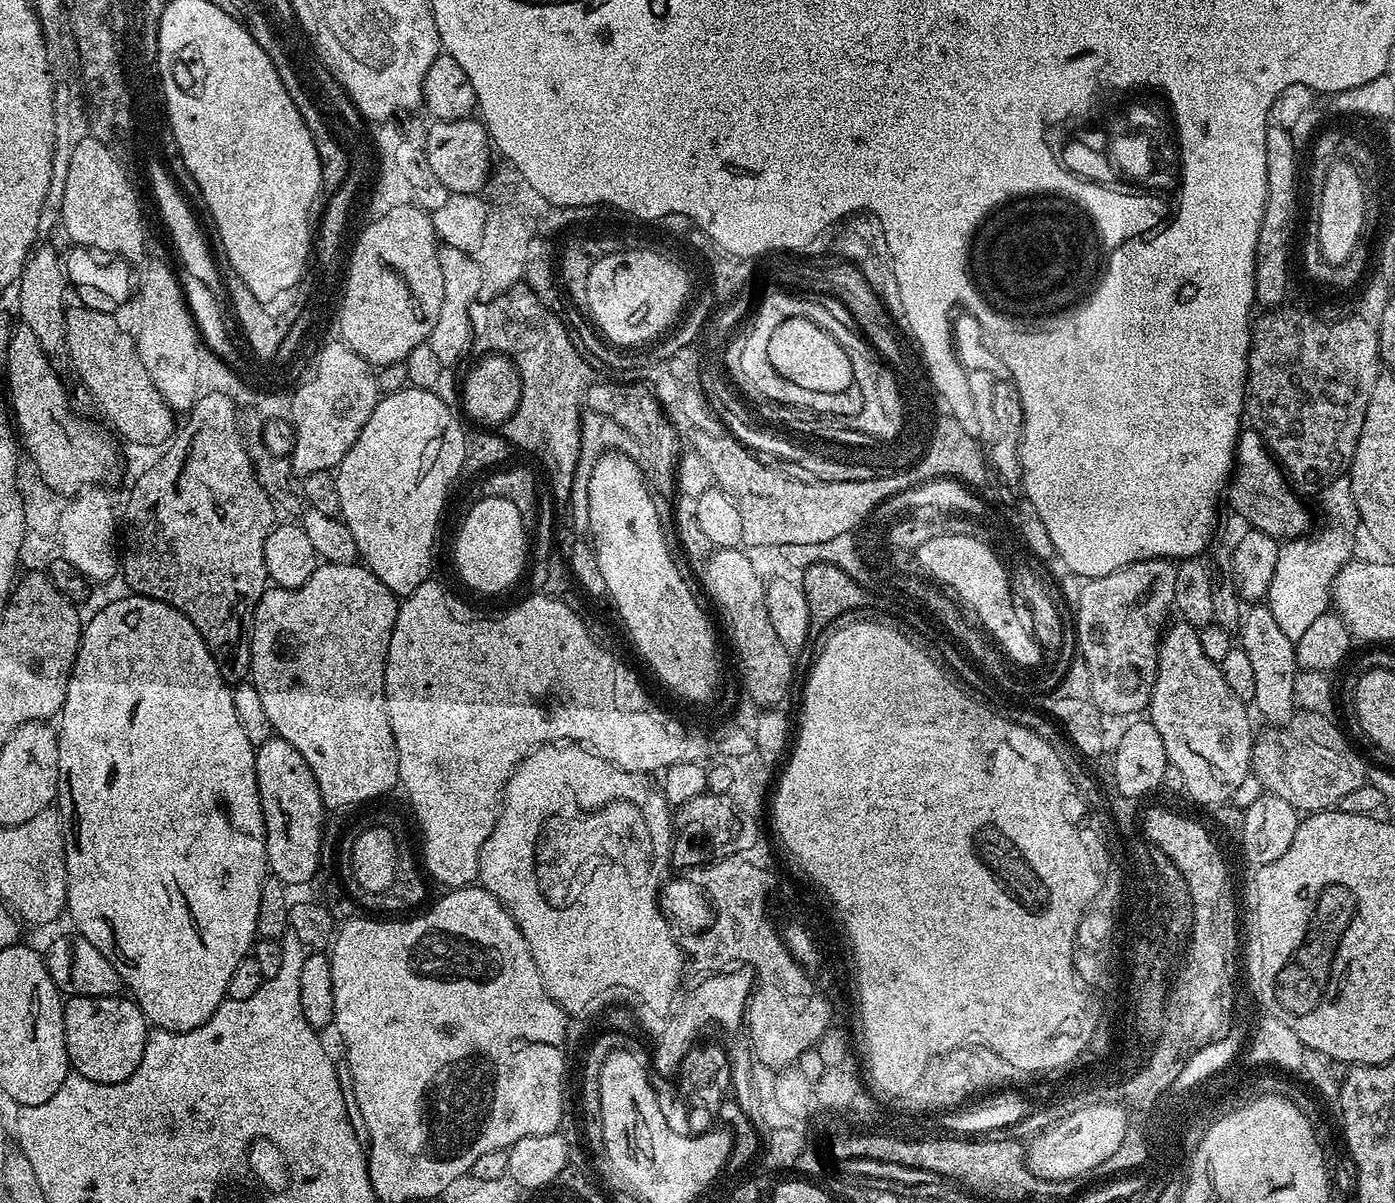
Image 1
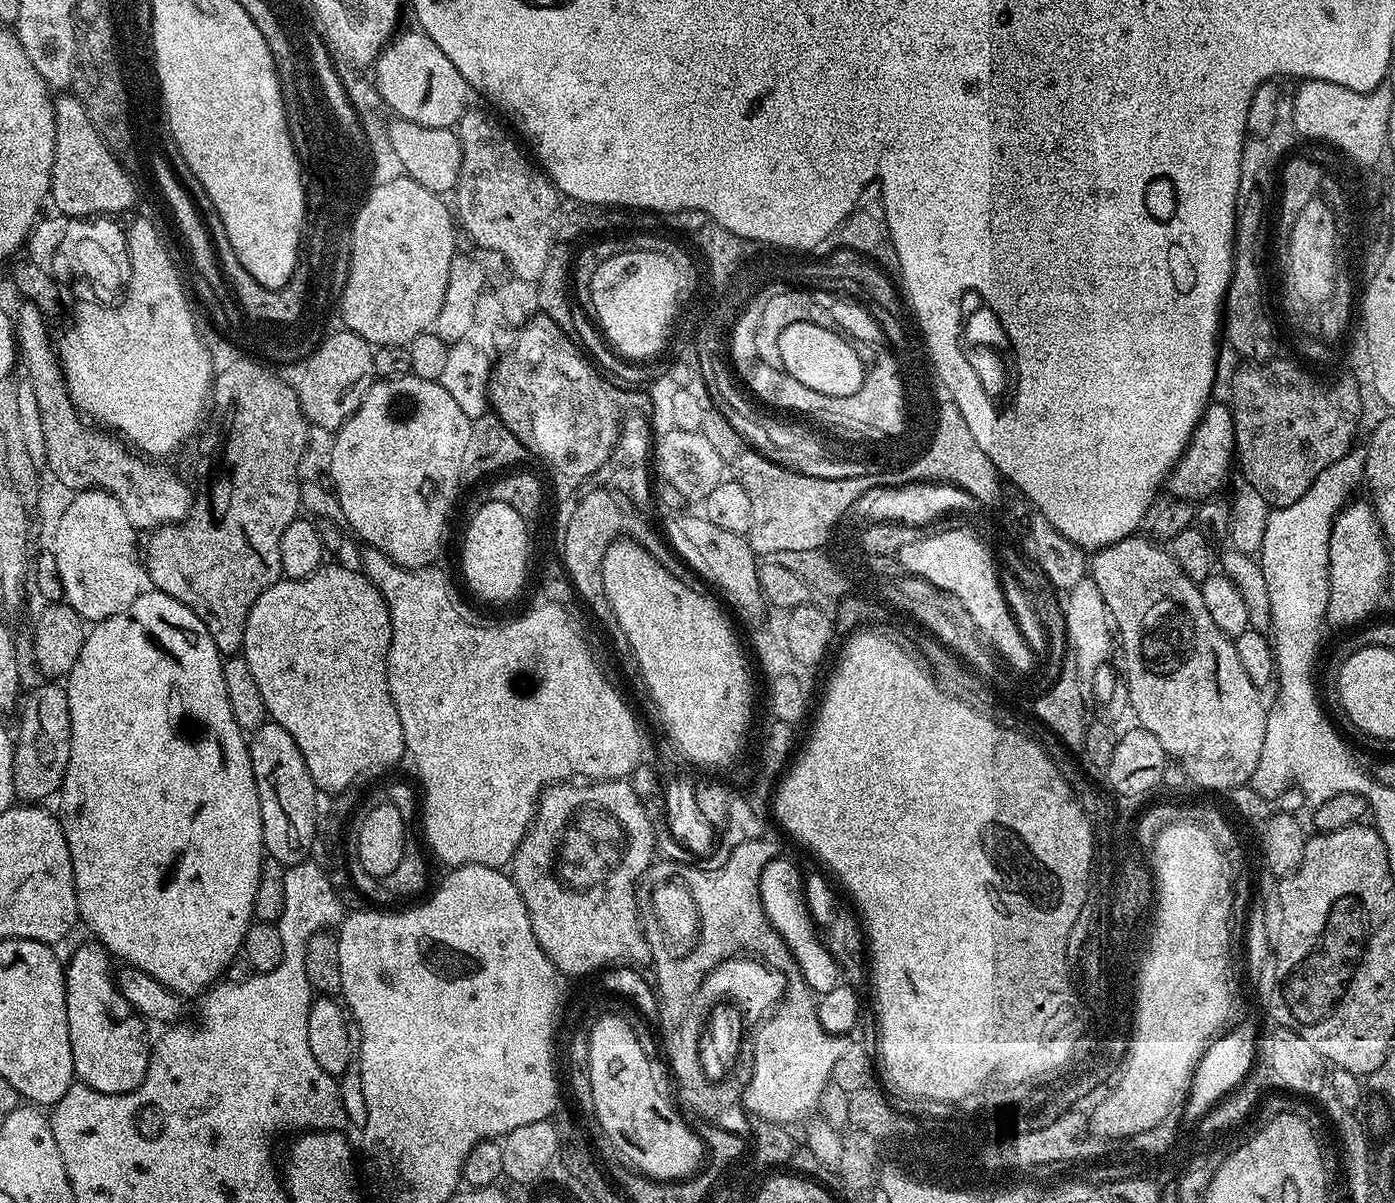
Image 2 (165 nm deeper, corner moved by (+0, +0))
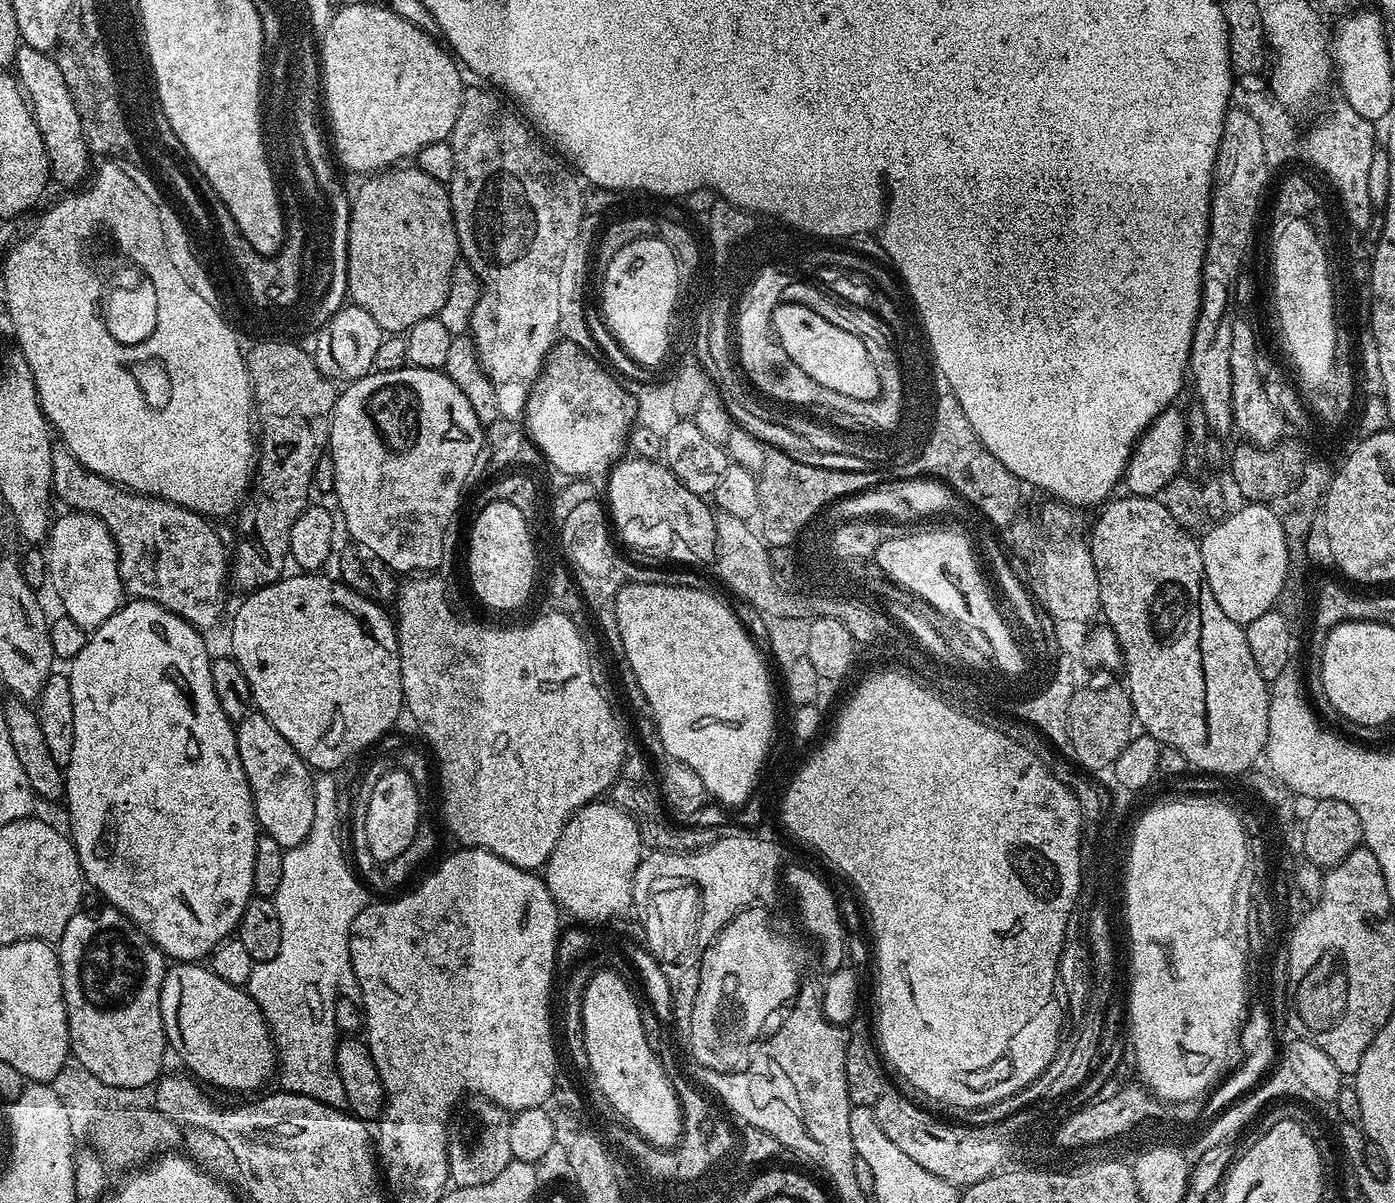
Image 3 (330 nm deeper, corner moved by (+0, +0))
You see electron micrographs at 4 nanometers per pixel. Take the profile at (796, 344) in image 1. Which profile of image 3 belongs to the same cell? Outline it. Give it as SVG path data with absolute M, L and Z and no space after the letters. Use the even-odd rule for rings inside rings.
M780 302L772 309L772 322L775 338L782 350L805 374L810 374L814 382L827 386L829 390L838 390L838 394L846 394L846 398L873 400L879 394L878 370L874 370L874 362L870 362L870 354L866 354L866 346L857 338L851 327L842 329L834 326L822 314L804 304Z

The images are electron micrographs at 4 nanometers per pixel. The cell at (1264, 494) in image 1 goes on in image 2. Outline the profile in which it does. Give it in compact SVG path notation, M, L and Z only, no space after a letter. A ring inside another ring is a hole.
M1209 403L1200 416L1196 428L1192 432L1186 450L1180 461L1172 467L1172 473L1166 481L1169 497L1180 502L1203 502L1215 497L1219 488L1229 483L1234 472L1234 453L1236 450L1236 431L1231 407L1227 403Z

